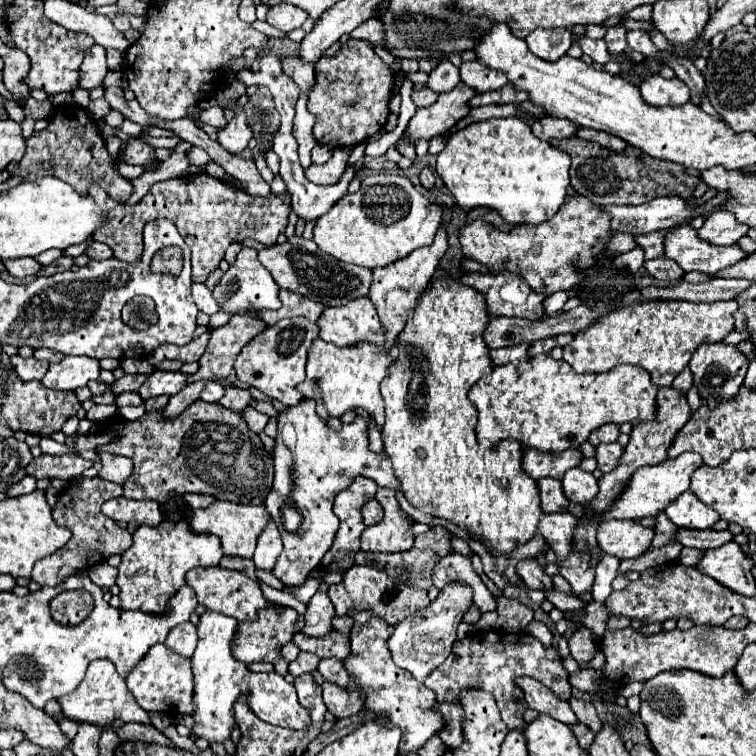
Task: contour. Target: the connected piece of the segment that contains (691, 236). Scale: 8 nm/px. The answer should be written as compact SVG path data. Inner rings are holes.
M686 224L674 228L666 238L666 256L674 260L684 272L704 272L708 276L716 276L720 270L740 262L746 258L746 252L738 246L710 246L702 242L696 230Z

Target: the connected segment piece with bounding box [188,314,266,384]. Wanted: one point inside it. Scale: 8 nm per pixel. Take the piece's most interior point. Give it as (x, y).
(217, 362)

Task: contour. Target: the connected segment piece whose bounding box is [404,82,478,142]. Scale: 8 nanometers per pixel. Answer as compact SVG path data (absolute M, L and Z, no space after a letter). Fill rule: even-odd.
M460 82L454 90L440 94L438 100L430 108L418 108L414 118L410 120L404 136L406 140L414 142L418 138L430 140L444 130L450 130L458 120L462 120L470 112L470 98L478 94L464 82Z

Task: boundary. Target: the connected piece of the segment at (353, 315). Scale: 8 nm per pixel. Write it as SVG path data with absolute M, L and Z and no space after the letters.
M358 298L350 302L350 306L326 308L316 324L320 328L320 338L336 346L374 342L378 348L384 348L382 324L368 298Z

